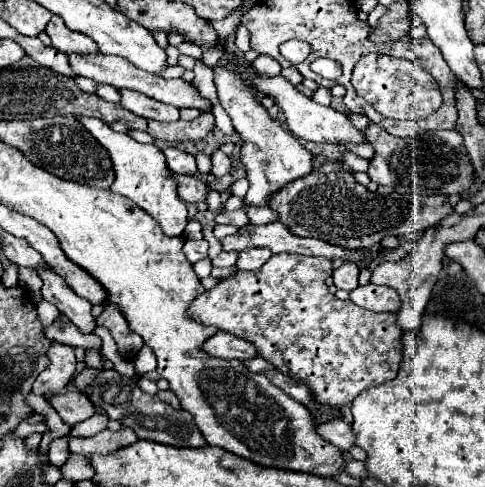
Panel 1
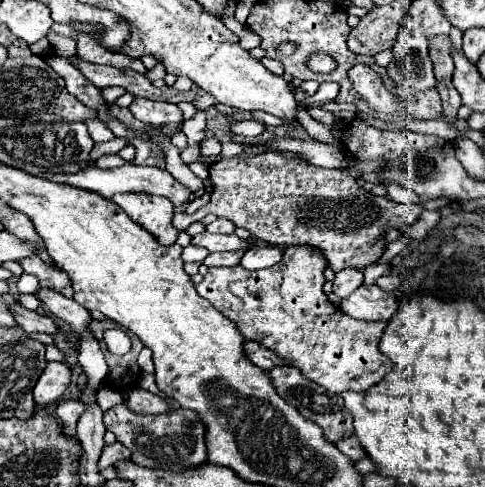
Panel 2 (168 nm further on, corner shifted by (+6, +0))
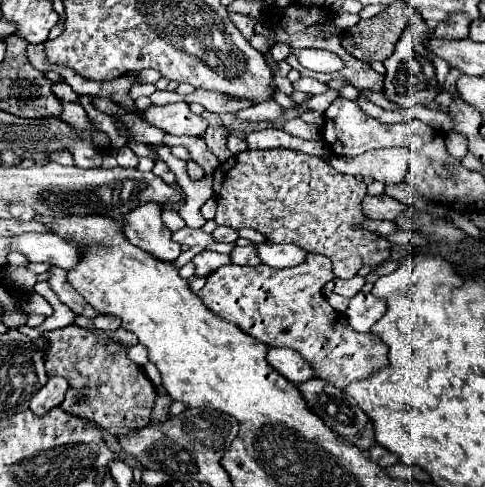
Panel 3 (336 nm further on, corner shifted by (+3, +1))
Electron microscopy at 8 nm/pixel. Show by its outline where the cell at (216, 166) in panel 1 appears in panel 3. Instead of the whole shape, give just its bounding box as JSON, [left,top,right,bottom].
[203,127,231,163]

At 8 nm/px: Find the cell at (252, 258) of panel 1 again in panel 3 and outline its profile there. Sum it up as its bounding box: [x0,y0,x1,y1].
[257,243,307,269]

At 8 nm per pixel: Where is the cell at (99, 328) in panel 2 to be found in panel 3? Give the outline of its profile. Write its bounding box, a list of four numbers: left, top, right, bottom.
[45,323,157,435]

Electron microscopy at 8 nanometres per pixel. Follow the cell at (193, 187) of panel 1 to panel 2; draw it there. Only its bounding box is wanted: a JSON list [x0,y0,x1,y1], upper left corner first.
[38,164,192,208]

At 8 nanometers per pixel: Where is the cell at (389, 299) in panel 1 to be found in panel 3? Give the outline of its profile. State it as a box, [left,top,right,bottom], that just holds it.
[345,291,387,331]

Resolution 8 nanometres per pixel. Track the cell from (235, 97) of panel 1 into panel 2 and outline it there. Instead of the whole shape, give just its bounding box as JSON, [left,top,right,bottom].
[206,220,234,234]

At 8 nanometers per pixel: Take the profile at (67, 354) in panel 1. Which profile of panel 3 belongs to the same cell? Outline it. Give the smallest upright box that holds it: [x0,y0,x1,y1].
[29,377,67,415]

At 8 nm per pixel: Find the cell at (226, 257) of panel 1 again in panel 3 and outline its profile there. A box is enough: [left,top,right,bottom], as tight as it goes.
[231,245,261,265]

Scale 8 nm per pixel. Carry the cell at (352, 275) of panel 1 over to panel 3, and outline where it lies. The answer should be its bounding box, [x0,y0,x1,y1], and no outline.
[335,275,365,297]

